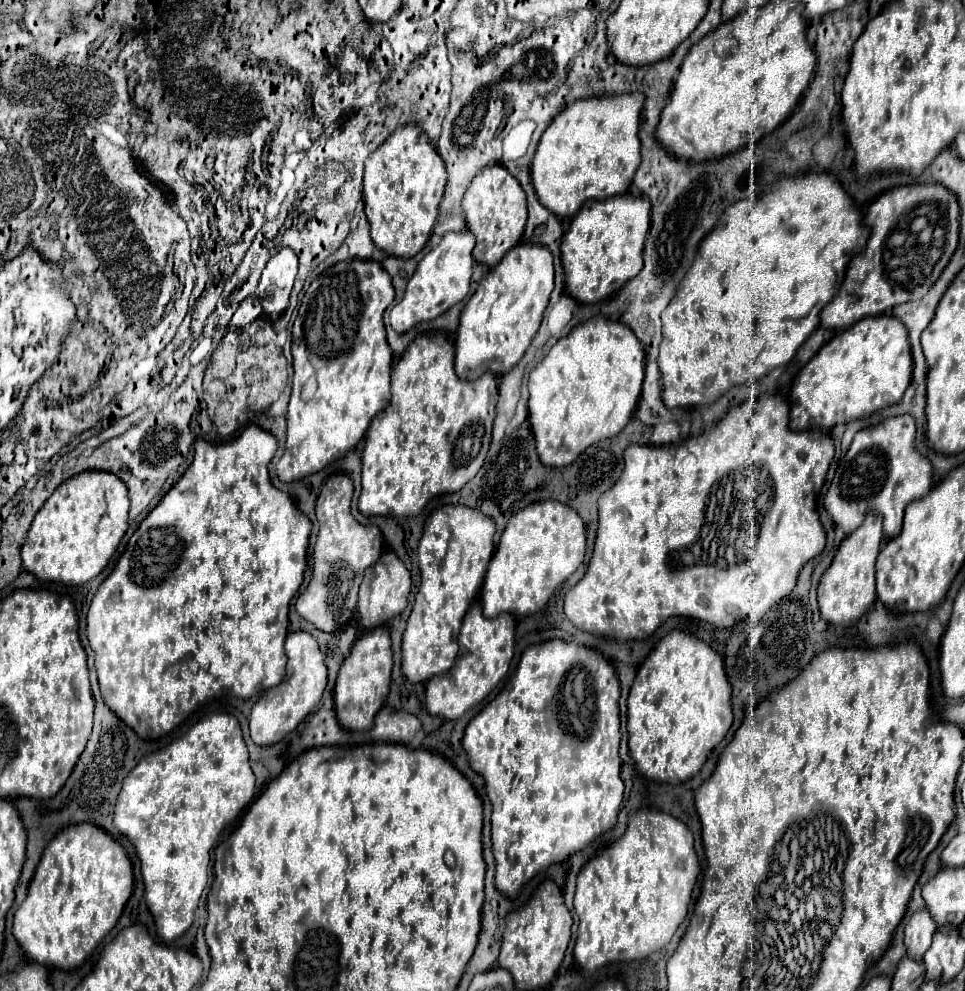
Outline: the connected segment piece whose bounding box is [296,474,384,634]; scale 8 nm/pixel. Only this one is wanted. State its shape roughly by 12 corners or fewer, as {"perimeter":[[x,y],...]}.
{"perimeter":[[334,474],[316,500],[320,530],[298,614],[328,634],[354,618],[380,530],[350,514],[354,486]]}

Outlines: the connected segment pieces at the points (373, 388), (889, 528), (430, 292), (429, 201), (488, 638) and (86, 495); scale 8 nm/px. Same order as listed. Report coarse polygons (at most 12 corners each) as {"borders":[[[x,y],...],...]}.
{"borders":[[[338,262],[292,328],[280,480],[316,474],[390,400],[390,276]],[[914,418],[860,430],[824,496],[852,534],[868,512],[896,538],[932,464]],[[448,232],[418,264],[390,326],[404,334],[470,290],[474,236]],[[406,124],[366,158],[374,244],[400,258],[432,234],[444,162]],[[470,606],[458,664],[426,683],[426,710],[460,718],[506,676],[514,618]],[[112,472],[64,480],[36,512],[22,562],[82,586],[128,530]]]}

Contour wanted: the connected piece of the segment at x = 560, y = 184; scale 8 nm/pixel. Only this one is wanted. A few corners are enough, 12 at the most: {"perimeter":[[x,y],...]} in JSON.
{"perimeter":[[568,104],[530,176],[544,208],[624,194],[640,166],[640,104]]}

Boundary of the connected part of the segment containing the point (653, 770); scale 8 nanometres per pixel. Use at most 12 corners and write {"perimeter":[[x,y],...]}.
{"perimeter":[[674,630],[628,696],[656,782],[700,772],[732,726],[724,662]]}

